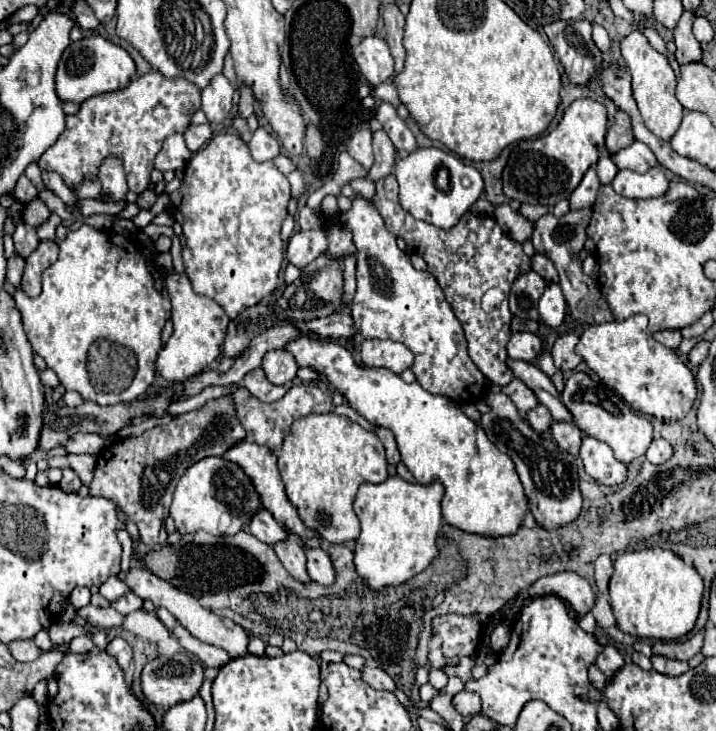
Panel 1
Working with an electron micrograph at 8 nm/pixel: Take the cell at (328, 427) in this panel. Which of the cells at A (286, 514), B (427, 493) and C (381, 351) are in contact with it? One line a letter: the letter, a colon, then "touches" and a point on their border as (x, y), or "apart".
A: touches (290, 502)
B: touches (353, 501)
C: apart

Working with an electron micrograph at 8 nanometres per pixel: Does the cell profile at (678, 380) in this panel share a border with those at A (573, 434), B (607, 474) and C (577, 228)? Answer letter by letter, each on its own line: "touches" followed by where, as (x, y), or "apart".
A: apart
B: apart
C: touches (599, 323)

